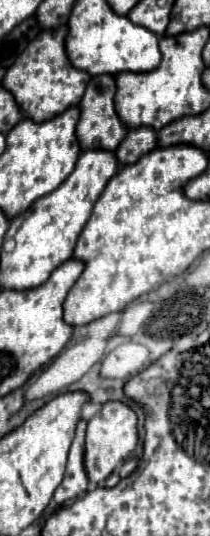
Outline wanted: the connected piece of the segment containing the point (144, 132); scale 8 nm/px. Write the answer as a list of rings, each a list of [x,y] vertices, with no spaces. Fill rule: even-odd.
[[[139,126],[127,132],[125,140],[119,144],[115,154],[119,162],[125,166],[125,164],[137,162],[141,154],[147,154],[149,150],[155,150],[155,148],[157,148],[157,130],[151,126]]]

